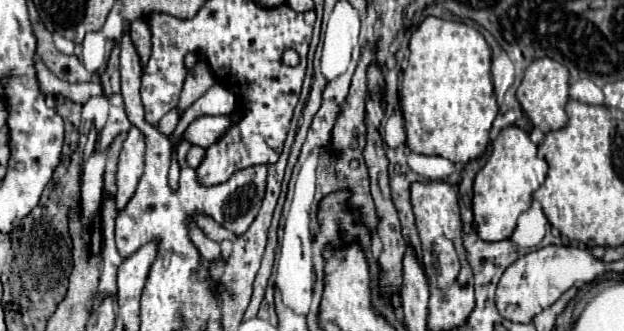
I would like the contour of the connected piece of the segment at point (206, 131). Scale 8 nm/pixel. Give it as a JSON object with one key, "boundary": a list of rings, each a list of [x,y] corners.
{"boundary":[[[201,115],[187,127],[183,137],[189,139],[193,145],[209,147],[211,143],[215,143],[225,133],[225,129],[231,125],[233,119],[235,119],[235,115],[229,115],[229,117]]]}

